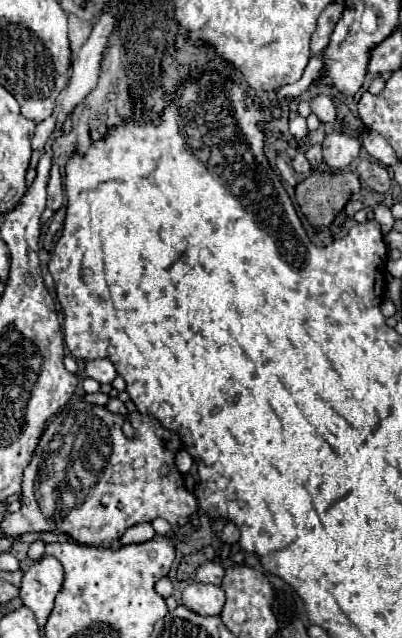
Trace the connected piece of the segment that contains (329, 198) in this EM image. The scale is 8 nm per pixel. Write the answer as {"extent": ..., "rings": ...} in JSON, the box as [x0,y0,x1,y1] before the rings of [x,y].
{"extent":[295,171,359,229],"rings":[[[317,171],[299,183],[295,193],[303,215],[311,225],[321,229],[335,219],[335,215],[355,193],[359,193],[359,189],[359,175],[355,171],[339,175]]]}

